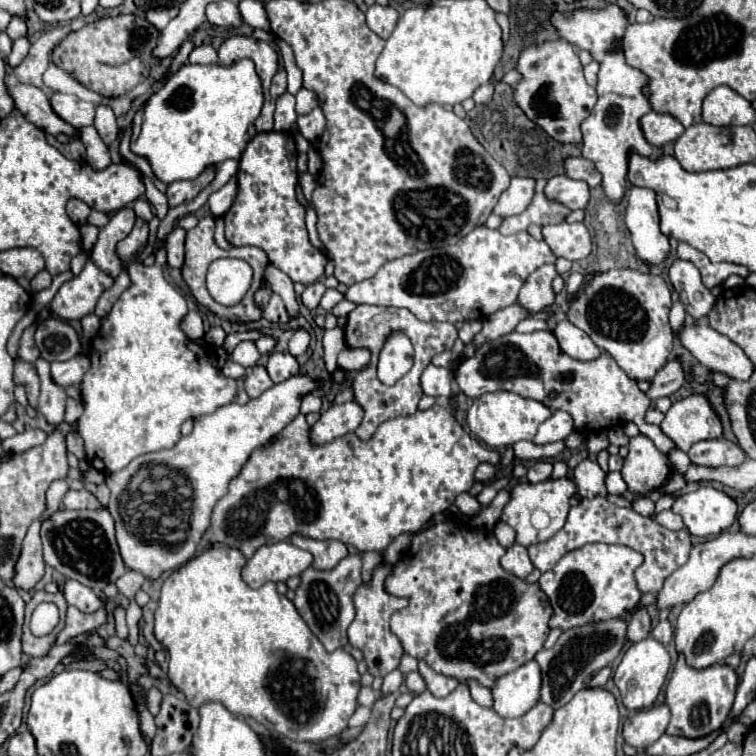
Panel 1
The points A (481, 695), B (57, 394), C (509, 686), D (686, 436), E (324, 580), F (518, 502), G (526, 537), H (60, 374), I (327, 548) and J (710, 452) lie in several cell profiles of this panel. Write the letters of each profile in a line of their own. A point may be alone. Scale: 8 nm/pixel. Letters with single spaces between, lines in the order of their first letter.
A
B
C
D
E
F G
H
I
J

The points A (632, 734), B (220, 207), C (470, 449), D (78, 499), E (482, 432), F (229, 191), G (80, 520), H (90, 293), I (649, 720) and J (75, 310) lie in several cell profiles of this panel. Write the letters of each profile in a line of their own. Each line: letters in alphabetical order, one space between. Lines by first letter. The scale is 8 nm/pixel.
A I
B F
C
D
E
G
H J

